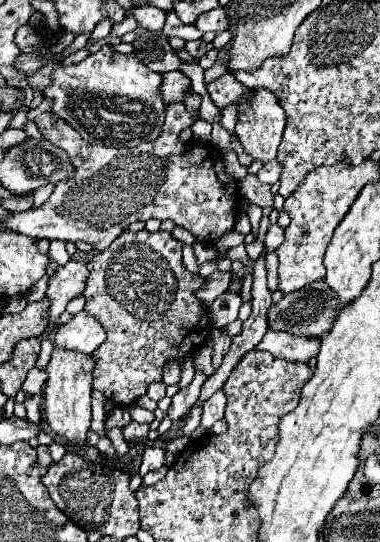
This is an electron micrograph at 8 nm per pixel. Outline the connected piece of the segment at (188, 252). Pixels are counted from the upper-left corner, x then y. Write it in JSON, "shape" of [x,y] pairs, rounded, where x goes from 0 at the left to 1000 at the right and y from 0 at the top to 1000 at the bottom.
{"shape":[[[484,454],[484,491],[489,491],[495,502],[521,502],[521,494],[526,494],[505,454]]]}

